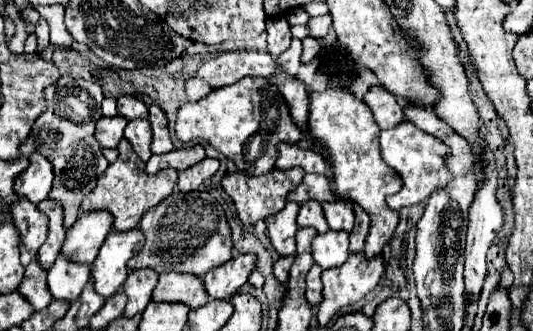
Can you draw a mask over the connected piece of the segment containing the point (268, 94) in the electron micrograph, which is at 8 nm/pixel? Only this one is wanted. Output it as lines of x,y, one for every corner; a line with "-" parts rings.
243,77
233,85
213,89
207,97
195,103
183,103
177,111
175,133
183,143
191,139
209,141
209,145
231,159
237,169
247,175
263,175
273,169
277,141
297,143
303,135
289,113
285,97
281,97
277,85
267,77

